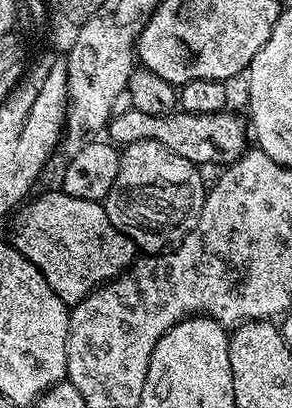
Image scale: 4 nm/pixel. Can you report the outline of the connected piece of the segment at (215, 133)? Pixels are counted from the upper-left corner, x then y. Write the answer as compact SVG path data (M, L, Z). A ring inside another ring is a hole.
M134 108L120 109L111 118L105 129L108 139L116 147L122 148L141 140L157 140L165 144L177 156L185 156L185 160L196 164L212 162L218 168L226 168L238 160L240 156L247 153L249 149L249 126L242 118L224 112L222 114L184 114L176 112L173 114L162 114L161 116L149 116L149 112L141 112Z

